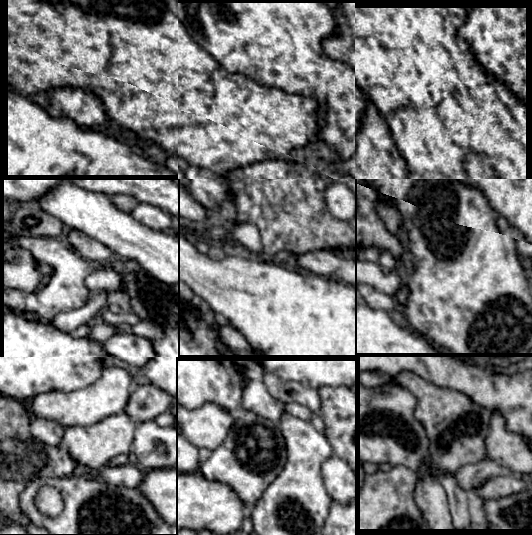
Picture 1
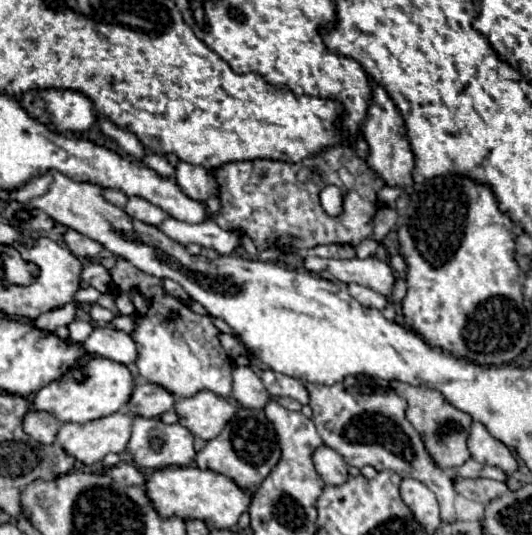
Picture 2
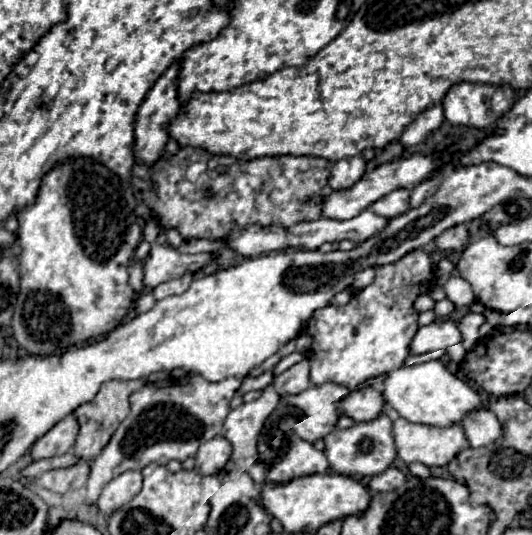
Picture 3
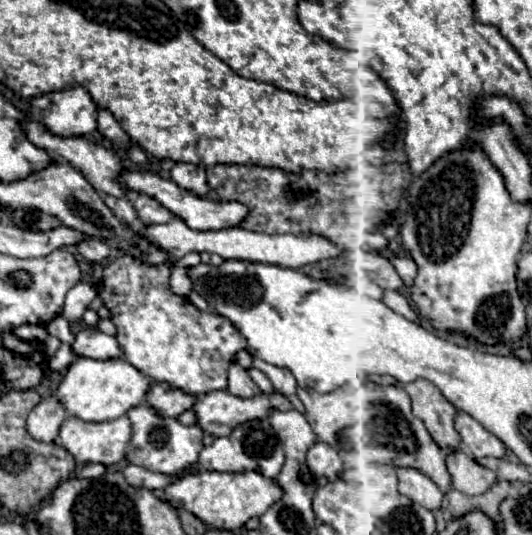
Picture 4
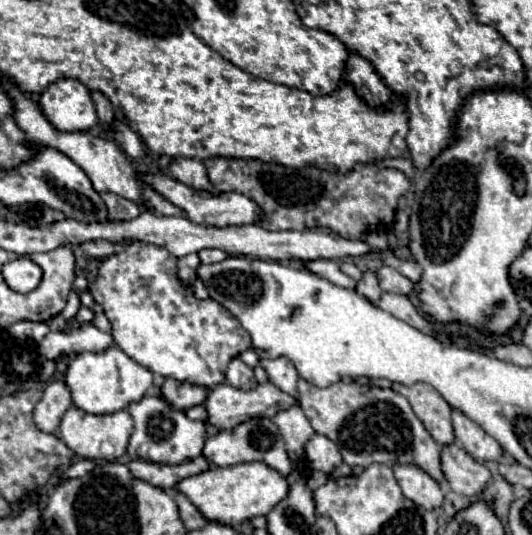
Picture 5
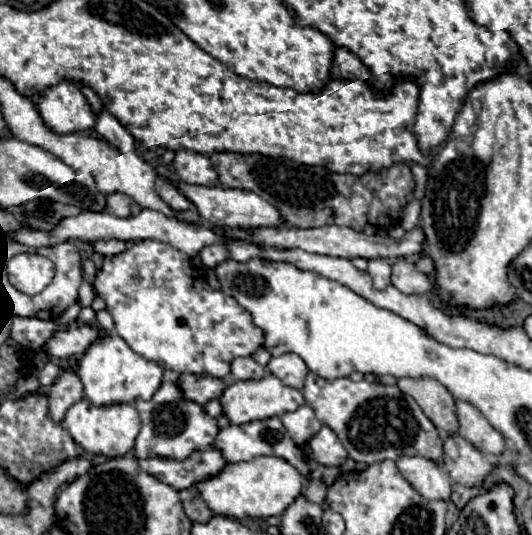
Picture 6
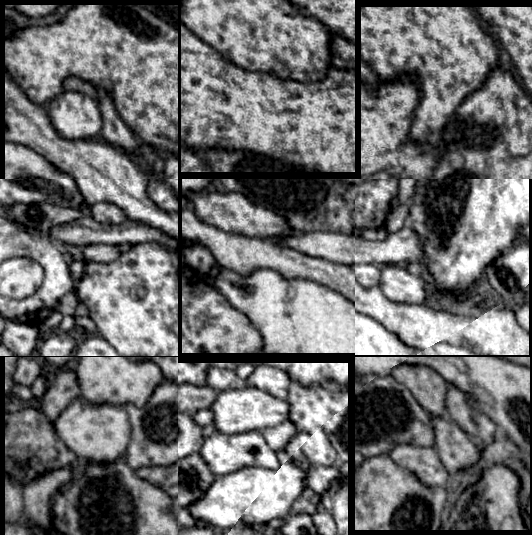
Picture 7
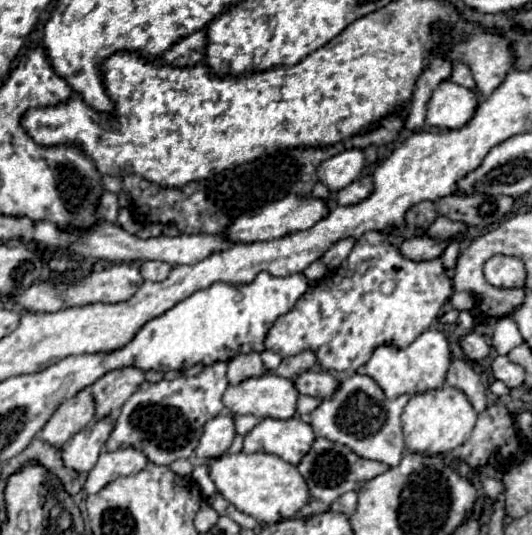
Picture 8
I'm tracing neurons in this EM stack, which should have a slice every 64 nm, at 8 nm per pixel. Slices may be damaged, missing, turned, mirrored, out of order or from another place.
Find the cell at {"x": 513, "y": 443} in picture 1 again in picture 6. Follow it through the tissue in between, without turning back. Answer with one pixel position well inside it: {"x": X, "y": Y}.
{"x": 473, "y": 425}

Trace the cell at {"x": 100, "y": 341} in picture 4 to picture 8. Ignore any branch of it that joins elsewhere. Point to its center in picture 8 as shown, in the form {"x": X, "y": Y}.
{"x": 474, "y": 348}

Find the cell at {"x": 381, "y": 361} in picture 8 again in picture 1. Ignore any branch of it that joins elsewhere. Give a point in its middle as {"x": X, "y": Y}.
{"x": 83, "y": 407}

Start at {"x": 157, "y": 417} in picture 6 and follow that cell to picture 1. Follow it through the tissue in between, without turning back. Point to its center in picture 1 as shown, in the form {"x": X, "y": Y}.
{"x": 157, "y": 447}

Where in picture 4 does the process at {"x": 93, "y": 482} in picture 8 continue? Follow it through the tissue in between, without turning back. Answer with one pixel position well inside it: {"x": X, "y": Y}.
{"x": 412, "y": 482}

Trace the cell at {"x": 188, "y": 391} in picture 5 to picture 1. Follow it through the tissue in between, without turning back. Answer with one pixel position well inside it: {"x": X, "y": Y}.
{"x": 147, "y": 402}

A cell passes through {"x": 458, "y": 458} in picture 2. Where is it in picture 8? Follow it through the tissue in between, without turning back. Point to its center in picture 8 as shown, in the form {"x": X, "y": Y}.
{"x": 110, "y": 392}

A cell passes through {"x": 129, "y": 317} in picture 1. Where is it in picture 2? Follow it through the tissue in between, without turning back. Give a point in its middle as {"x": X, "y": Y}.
{"x": 103, "y": 316}

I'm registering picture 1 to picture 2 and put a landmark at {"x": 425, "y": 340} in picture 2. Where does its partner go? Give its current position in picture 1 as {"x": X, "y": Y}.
{"x": 434, "y": 338}

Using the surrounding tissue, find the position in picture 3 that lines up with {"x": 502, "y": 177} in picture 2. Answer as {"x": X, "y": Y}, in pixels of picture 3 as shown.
{"x": 37, "y": 171}

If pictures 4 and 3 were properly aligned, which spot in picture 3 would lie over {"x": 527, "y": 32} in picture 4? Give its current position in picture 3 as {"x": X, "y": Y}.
{"x": 12, "y": 30}

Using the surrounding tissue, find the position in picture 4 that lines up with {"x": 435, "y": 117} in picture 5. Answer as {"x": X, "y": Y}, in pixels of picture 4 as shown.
{"x": 435, "y": 113}

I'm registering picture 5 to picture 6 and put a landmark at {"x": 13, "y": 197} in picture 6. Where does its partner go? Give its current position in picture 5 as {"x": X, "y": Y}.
{"x": 20, "y": 194}

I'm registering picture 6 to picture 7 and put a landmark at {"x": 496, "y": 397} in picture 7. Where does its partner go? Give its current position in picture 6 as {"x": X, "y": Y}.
{"x": 500, "y": 404}

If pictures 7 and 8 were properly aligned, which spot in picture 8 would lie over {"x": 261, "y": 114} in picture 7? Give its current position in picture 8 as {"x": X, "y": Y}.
{"x": 267, "y": 116}

